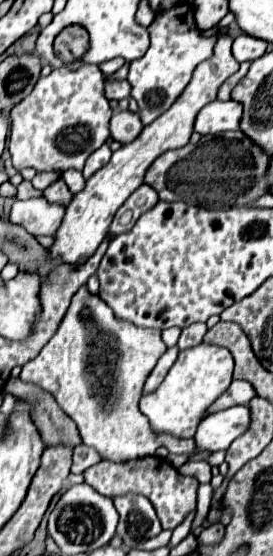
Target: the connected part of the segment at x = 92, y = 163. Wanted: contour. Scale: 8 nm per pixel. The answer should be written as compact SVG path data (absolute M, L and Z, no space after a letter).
M105 143L101 149L97 149L95 153L89 155L89 159L87 159L87 163L85 163L85 169L83 169L83 177L89 179L95 171L99 171L103 165L109 163L109 157L111 157L111 149L109 149L109 145Z

